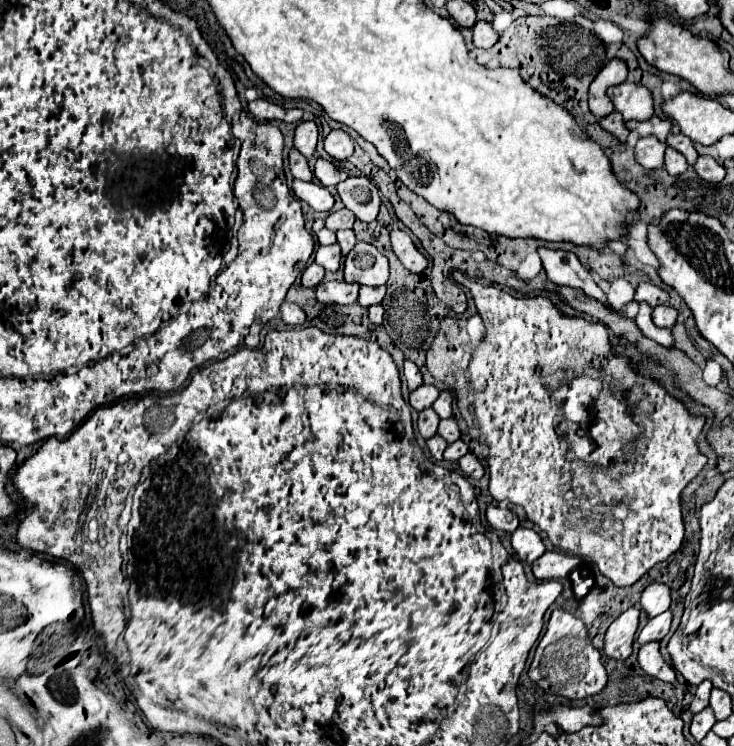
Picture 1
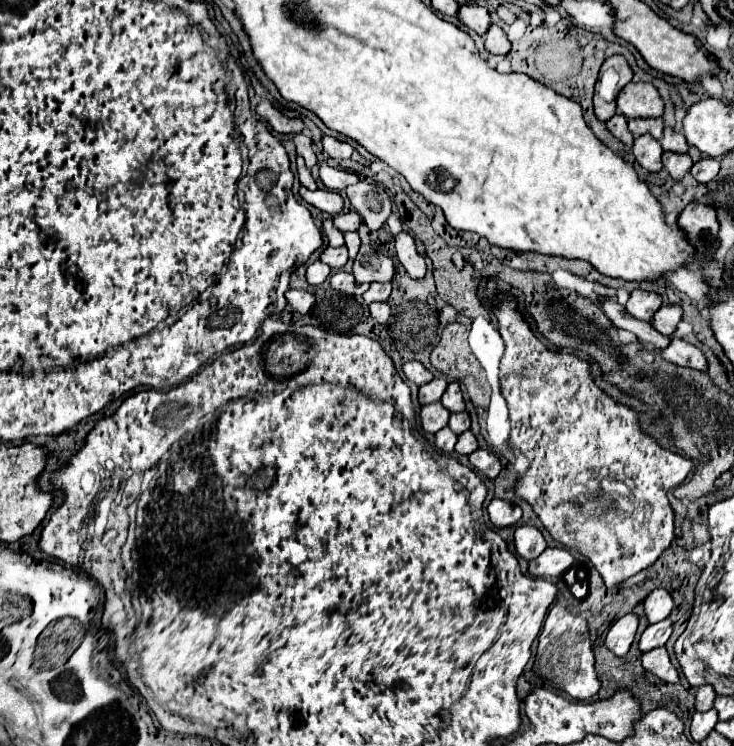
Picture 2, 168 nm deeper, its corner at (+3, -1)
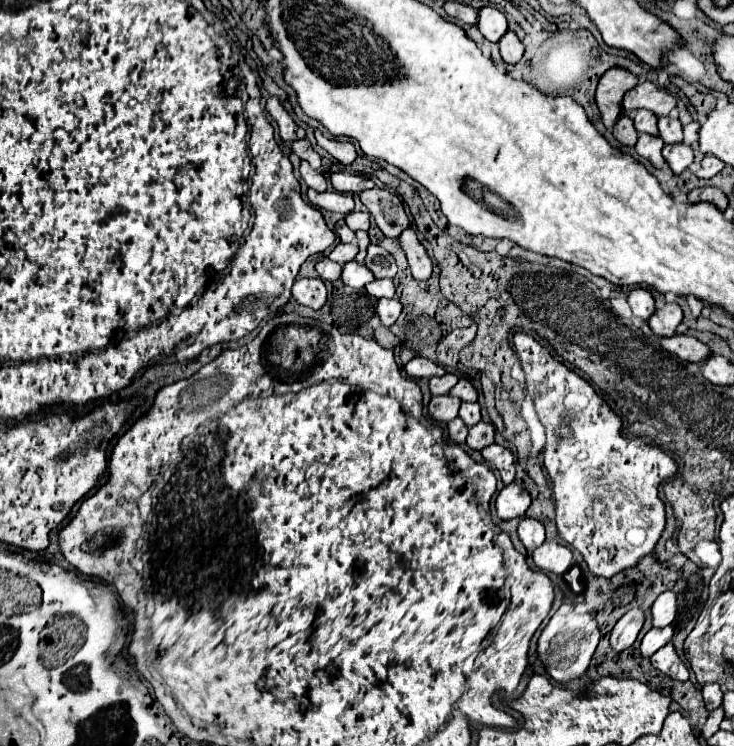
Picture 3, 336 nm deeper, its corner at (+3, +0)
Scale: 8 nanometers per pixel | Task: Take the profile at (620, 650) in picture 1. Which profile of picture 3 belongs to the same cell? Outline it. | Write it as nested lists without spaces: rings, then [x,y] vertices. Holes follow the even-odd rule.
[[[631,608],[625,616],[621,616],[619,622],[615,624],[615,628],[611,630],[611,636],[609,636],[611,648],[615,652],[623,652],[625,648],[629,648],[635,642],[637,634],[643,626],[643,620],[645,620],[645,616],[639,608]]]

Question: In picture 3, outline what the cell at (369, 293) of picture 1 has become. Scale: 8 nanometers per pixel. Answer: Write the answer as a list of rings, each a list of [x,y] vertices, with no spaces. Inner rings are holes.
[[[373,280],[371,284],[365,286],[365,290],[375,296],[375,298],[393,298],[395,296],[395,286],[393,280]]]

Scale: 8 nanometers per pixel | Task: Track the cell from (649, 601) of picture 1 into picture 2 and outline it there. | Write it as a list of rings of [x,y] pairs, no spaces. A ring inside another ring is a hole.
[[[655,589],[645,599],[645,615],[649,623],[659,623],[669,617],[673,609],[673,597],[665,589]]]

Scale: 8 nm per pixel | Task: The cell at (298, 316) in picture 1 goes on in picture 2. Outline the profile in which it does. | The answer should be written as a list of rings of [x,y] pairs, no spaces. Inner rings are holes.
[[[289,289],[289,291],[285,293],[285,297],[287,297],[287,303],[289,303],[297,313],[301,313],[301,315],[305,315],[305,313],[313,307],[313,303],[315,303],[315,295],[313,295],[311,291]]]

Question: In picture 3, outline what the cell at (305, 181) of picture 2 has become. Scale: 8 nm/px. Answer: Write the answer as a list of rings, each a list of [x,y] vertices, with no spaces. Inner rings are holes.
[[[301,162],[301,178],[305,180],[305,184],[317,192],[325,192],[327,188],[327,180],[323,178],[321,170],[313,170],[307,162]]]

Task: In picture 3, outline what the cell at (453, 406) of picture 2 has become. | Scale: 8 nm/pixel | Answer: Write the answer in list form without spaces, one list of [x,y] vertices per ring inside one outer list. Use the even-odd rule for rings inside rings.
[[[465,376],[459,378],[459,382],[449,390],[449,394],[457,396],[461,402],[477,402],[477,390]]]

